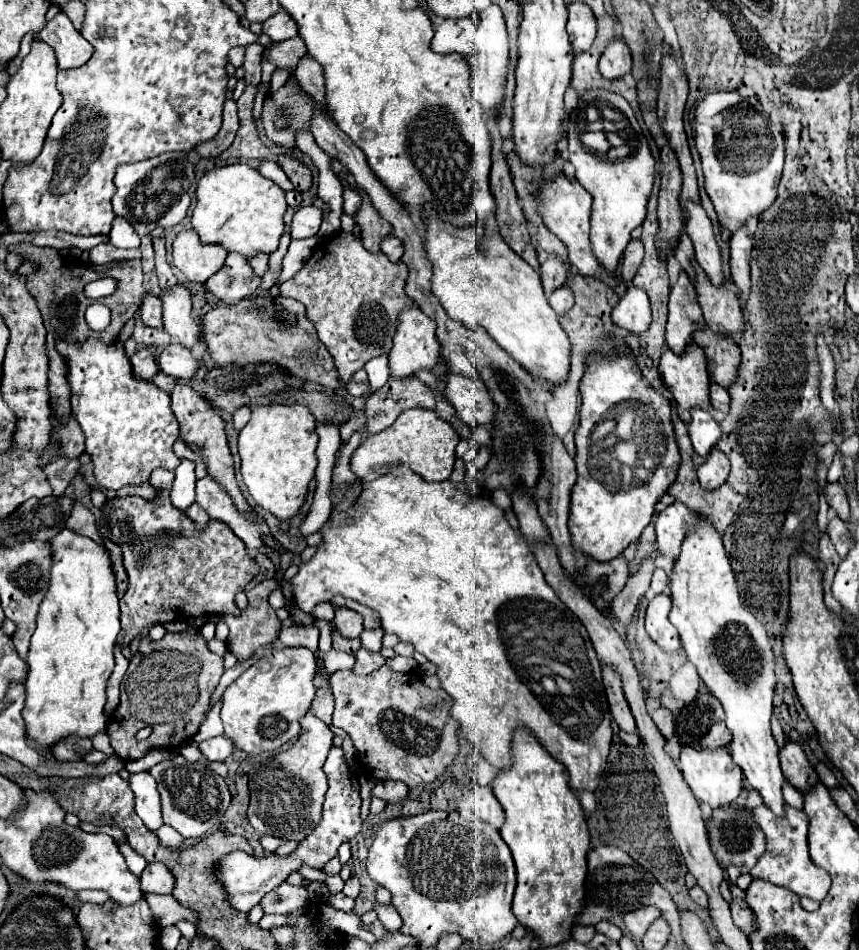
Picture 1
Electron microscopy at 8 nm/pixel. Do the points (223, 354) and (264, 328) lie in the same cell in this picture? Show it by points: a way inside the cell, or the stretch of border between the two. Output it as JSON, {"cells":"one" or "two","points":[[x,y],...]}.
{"cells":"one","points":[[247,346]]}

